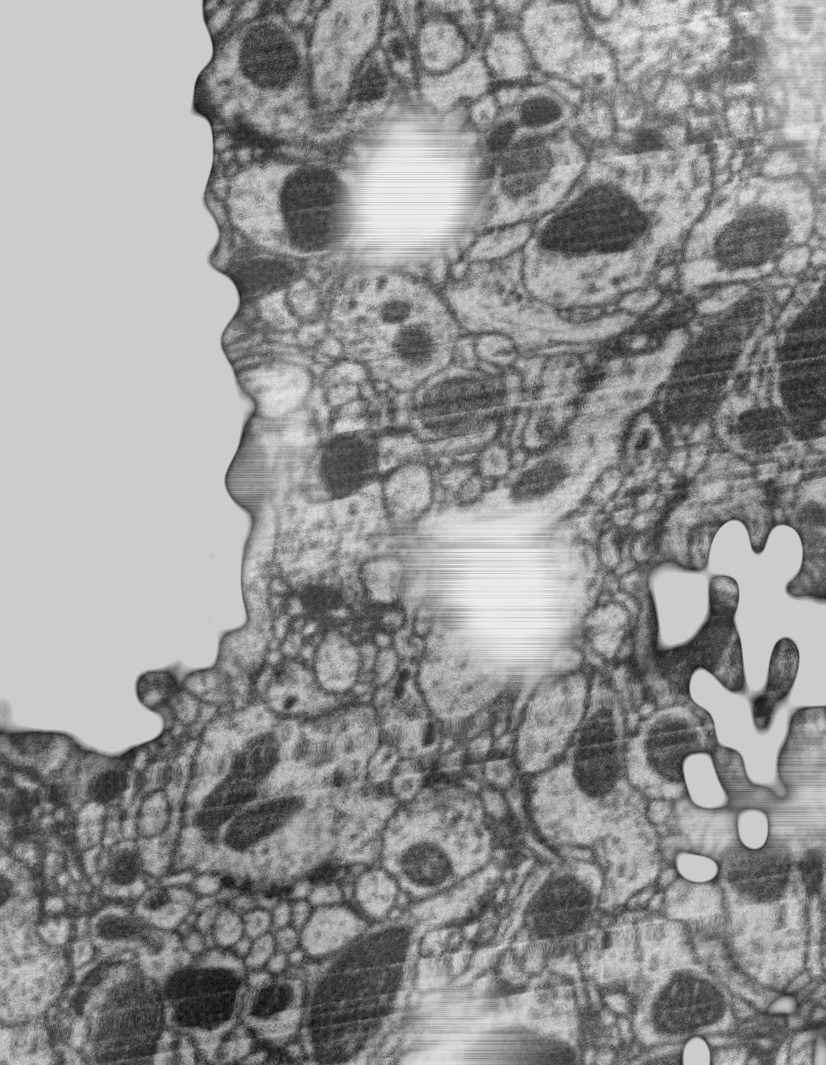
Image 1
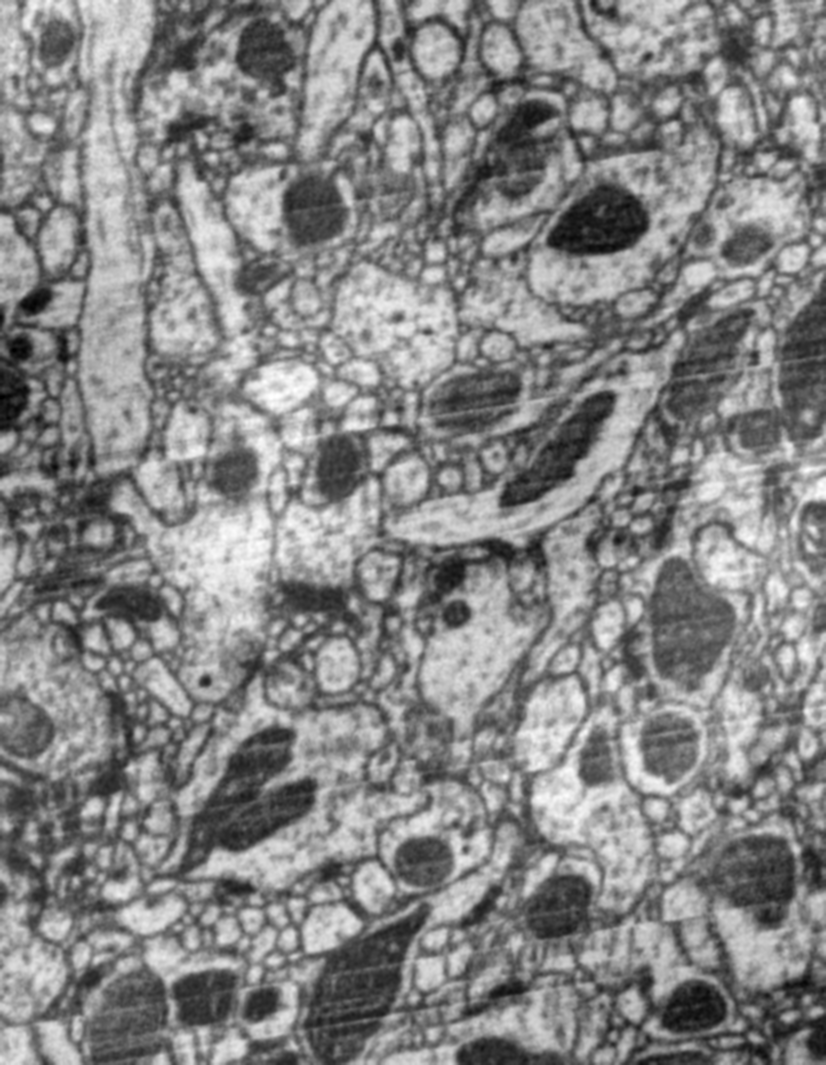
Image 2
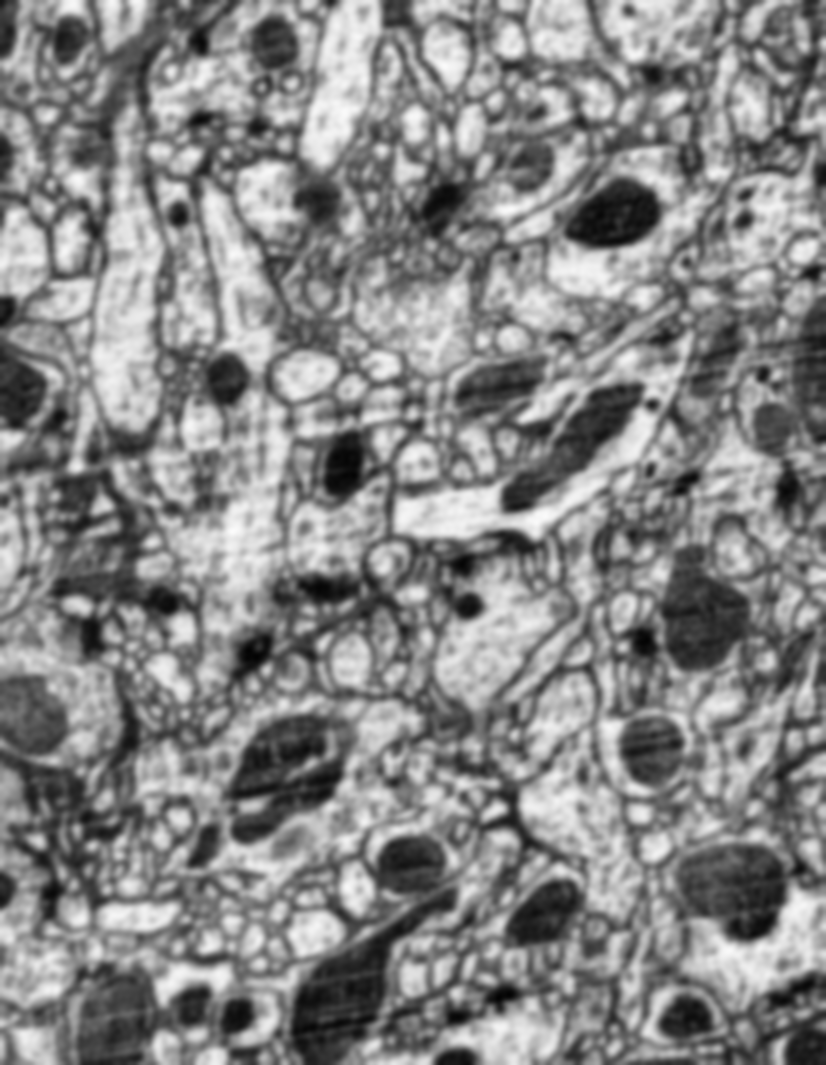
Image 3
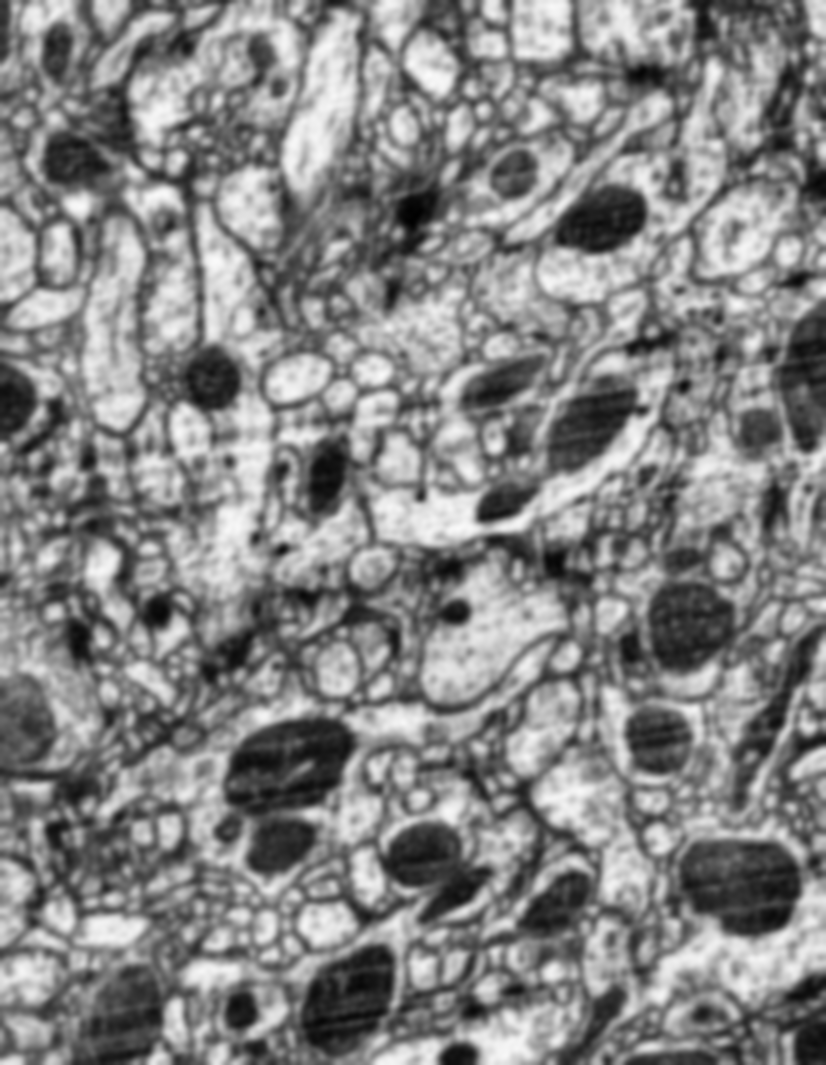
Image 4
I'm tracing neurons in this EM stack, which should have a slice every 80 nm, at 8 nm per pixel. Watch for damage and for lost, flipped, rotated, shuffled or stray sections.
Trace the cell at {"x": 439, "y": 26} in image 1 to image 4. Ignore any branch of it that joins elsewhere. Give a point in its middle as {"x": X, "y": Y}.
{"x": 429, "y": 62}

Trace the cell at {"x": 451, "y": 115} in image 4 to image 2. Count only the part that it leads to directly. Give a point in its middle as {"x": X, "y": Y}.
{"x": 457, "y": 137}

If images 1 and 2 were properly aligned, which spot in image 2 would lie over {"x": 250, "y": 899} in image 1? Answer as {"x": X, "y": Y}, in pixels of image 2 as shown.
{"x": 250, "y": 899}

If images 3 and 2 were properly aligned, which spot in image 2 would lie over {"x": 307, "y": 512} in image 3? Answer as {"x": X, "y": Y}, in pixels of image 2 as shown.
{"x": 294, "y": 519}

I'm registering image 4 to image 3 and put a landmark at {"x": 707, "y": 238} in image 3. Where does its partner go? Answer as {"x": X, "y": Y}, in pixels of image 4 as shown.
{"x": 694, "y": 245}

